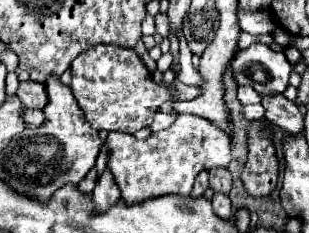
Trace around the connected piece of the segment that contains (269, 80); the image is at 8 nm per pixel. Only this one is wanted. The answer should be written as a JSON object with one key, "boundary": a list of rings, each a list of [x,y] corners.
{"boundary":[[[252,43],[248,49],[242,49],[232,59],[232,75],[238,85],[250,85],[260,95],[278,95],[284,93],[288,87],[288,75],[292,71],[292,65],[288,63],[286,55],[282,51],[274,51],[264,43]]]}

